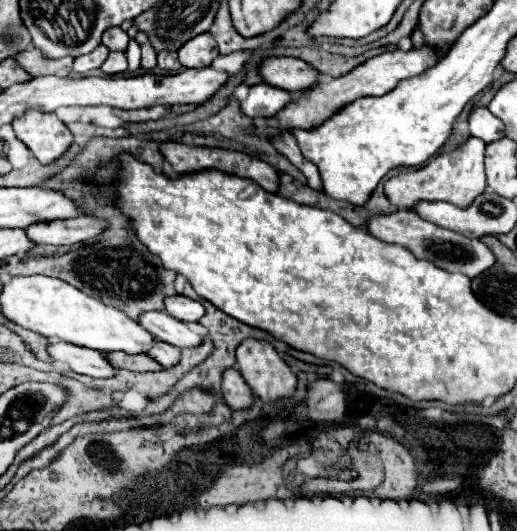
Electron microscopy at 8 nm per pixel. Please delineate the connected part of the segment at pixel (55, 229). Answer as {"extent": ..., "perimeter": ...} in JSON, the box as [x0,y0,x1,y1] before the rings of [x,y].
{"extent":[24,217,104,245],"perimeter":[[[74,217],[74,219],[56,219],[52,223],[32,223],[32,227],[24,229],[28,231],[28,237],[34,243],[74,245],[96,237],[100,231],[104,231],[104,223],[92,217]]]}

